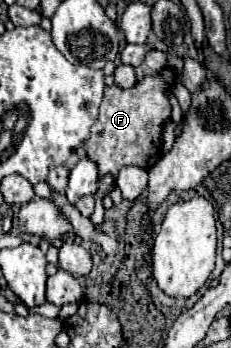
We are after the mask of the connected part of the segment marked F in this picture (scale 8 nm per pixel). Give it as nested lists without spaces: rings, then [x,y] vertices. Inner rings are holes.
[[[164,68],[158,76],[146,76],[136,86],[124,90],[120,86],[108,86],[100,104],[100,116],[92,126],[90,138],[84,144],[88,158],[98,162],[100,176],[112,172],[118,176],[122,166],[150,168],[162,154],[162,124],[170,118],[168,90],[174,86],[174,72]]]

